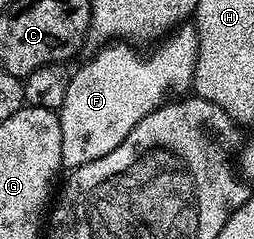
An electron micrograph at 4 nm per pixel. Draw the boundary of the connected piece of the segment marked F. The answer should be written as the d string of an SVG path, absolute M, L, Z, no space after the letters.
M186 21L169 32L164 41L158 42L154 51L144 55L136 51L136 46L125 41L113 41L102 46L98 55L93 55L78 71L74 70L69 77L67 97L59 109L63 145L61 146L61 162L66 168L82 167L99 157L107 157L115 145L119 145L143 121L147 113L159 109L170 98L169 90L185 93L193 86L195 61L197 60L197 29L192 22Z

